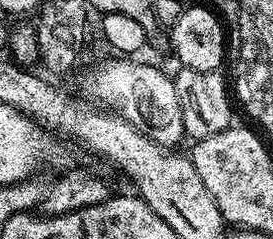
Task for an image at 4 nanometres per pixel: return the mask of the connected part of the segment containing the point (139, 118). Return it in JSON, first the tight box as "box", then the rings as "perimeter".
{"box":[93,57,187,148],"perimeter":[[[117,57],[114,60],[114,63],[103,64],[93,81],[93,95],[102,103],[100,106],[136,124],[154,142],[167,148],[176,148],[176,143],[187,135],[176,82],[170,76],[168,79],[159,68],[133,63],[137,61],[132,58]]]}

